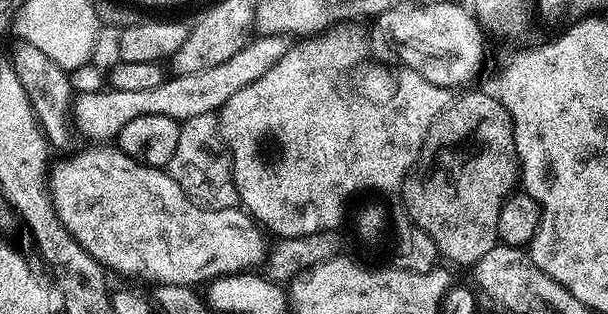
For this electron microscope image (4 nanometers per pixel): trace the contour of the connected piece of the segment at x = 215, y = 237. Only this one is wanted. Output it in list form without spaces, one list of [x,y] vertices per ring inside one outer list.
[[[96,144],[82,158],[54,166],[54,197],[58,216],[78,244],[109,271],[137,274],[151,284],[191,286],[207,284],[227,274],[257,269],[270,254],[261,223],[243,209],[210,210],[186,196],[167,169],[147,166],[112,144]]]

